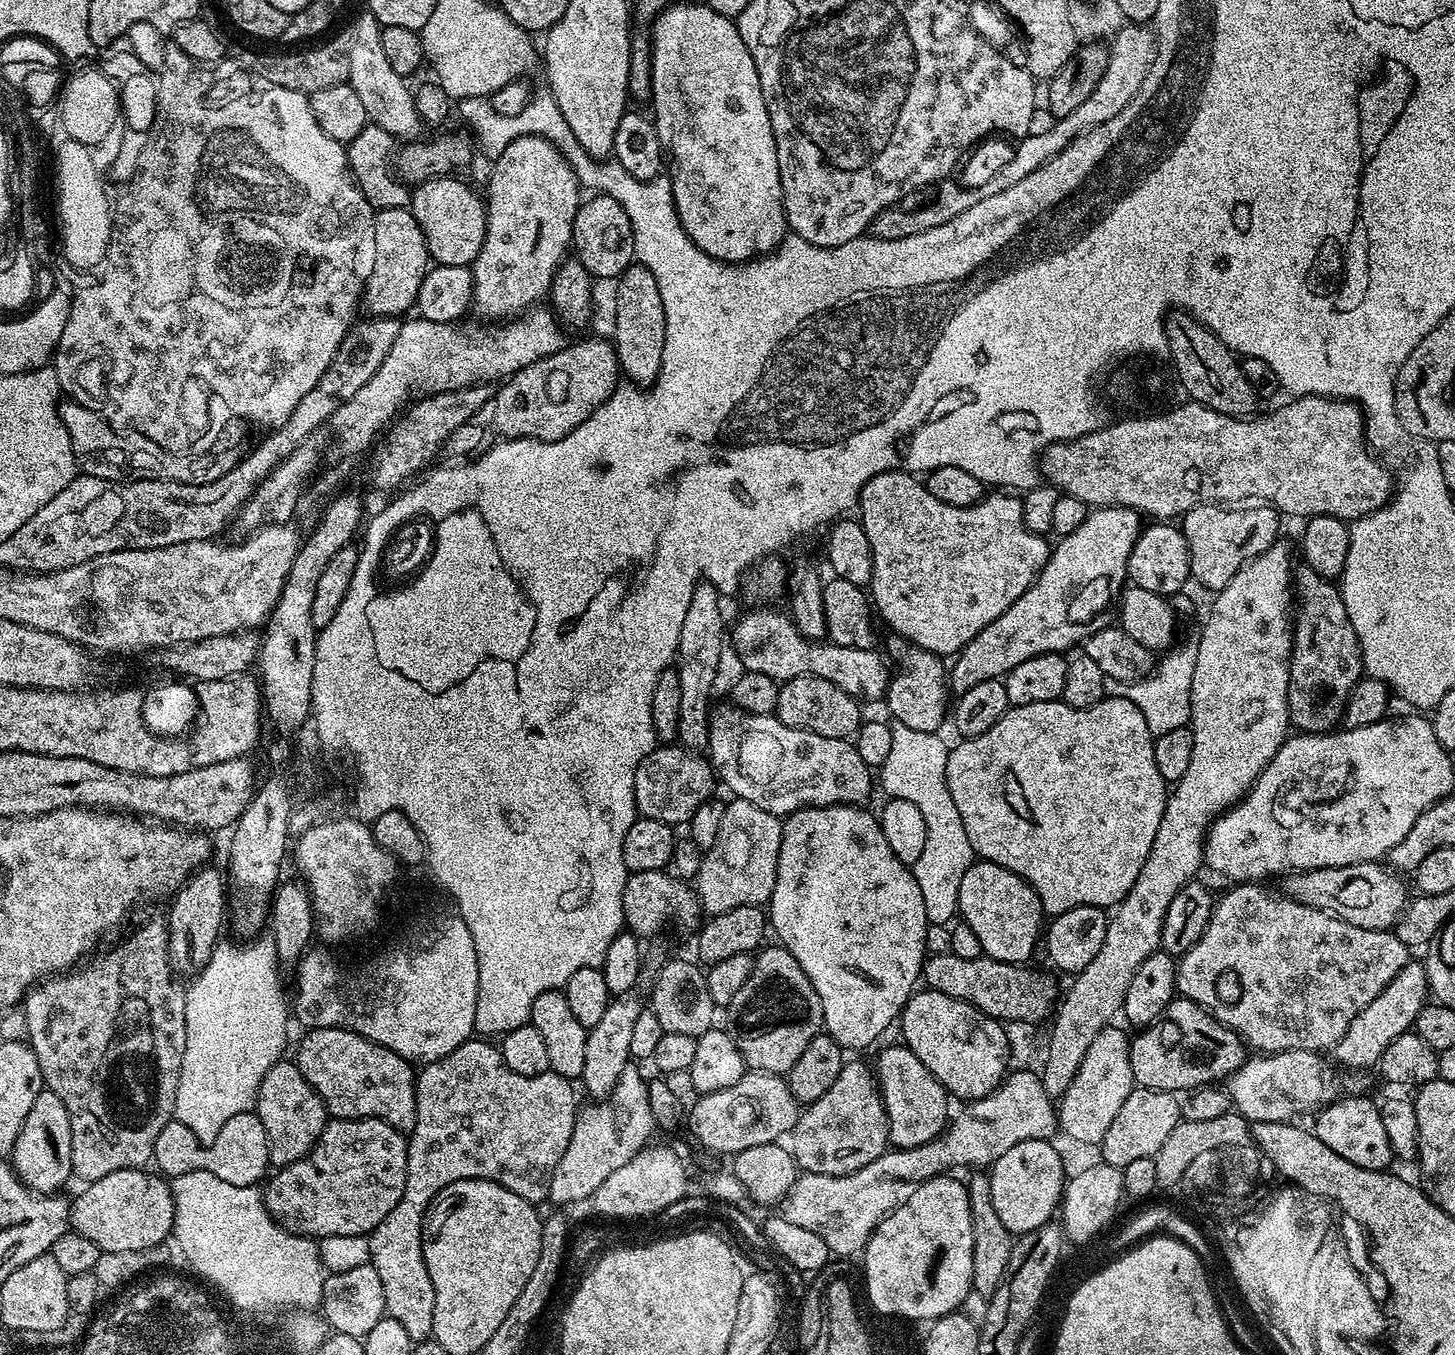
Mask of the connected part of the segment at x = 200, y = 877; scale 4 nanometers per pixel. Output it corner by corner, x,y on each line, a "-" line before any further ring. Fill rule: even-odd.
205,866
199,868
197,872
193,872
188,880
184,883
184,887
175,893
174,899
171,901
172,909
166,915
166,923
168,926
168,956
172,960
172,967
177,973
192,972
198,974
208,965
208,959
212,956
218,941
221,939
220,927
223,926
224,920
226,924
226,912
224,916
224,884
226,888
226,876
223,871
220,872
213,866

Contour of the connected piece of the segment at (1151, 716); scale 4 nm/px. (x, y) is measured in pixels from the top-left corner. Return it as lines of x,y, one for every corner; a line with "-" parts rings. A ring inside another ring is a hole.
1195,647
1180,648
1169,656
1161,655
1153,671
1143,678
1137,678
1131,684
1122,684
1119,680
1105,679
1104,691
1110,696
1124,696
1138,710
1142,710
1142,718
1146,718
1146,726
1150,726
1150,734
1155,738
1167,734
1170,730
1189,727
1190,686
1194,678
1196,665

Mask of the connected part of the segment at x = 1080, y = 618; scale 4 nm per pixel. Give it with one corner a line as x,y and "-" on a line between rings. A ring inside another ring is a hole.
1101,508
1089,511
1086,522
1082,522
1082,526
1078,526
1078,530
1074,530
1074,534
1069,536
1061,536
1055,541
1054,547
1049,551
1046,566
1038,574
1038,578
1028,587
1026,594
1022,594
1022,598
1018,598
1018,602
1014,602
1014,606
1010,606
1010,610
1006,610
1006,614
1002,614
998,618
994,618
994,622
990,622
990,626
986,626
986,630
982,630
976,635
972,641
966,645
961,652
951,661
950,664
950,688
953,693
961,694
966,690
970,690
970,686
978,686
978,682
986,682
987,680
995,680
1008,675
1010,670
1014,670
1014,666
1018,666
1022,662
1026,662
1026,658
1034,658
1041,656
1047,652
1067,653
1067,648
1083,645
1084,641
1089,640
1095,632
1109,627
1110,620
1108,615
1113,615
1114,605
1119,601
1120,593
1126,587
1128,580
1128,560
1132,557
1132,549
1136,547
1136,541
1142,535
1141,513
1136,512
1133,508

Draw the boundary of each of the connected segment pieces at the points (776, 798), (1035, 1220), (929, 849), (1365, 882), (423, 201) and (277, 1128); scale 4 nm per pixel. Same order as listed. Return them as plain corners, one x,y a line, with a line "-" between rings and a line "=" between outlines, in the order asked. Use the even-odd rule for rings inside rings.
775,714
739,717
728,729
711,729
707,755
719,779
737,800
754,802
770,814
787,817
800,808
832,804
864,806
874,788
874,772
858,755
855,743
822,738
810,730
786,726
=
1031,1140
1010,1146
1002,1158
990,1166
990,1194
994,1194
994,1210
1002,1218
1002,1226
1014,1234
1038,1230
1057,1215
1062,1204
1066,1171
1064,1160
1052,1140
=
893,723
890,754
878,769
879,787
881,784
891,799
906,798
906,802
914,802
926,821
926,847
918,862
911,865
911,870
918,882
918,890
922,890
926,918
932,926
957,919
958,886
962,886
962,874
966,874
968,867
974,863
970,838
966,838
966,826
962,826
962,814
958,814
958,806
954,806
954,798
950,798
950,790
946,786
946,762
950,748
940,738
934,732
910,730
910,726
=
1380,862
1337,868
1310,868
1285,875
1282,892
1289,900
1297,900
1306,906
1331,912
1333,916
1354,926
1362,926
1366,930
1388,930
1403,914
1404,906
1410,899
1410,892
1404,889
1404,884
1399,879
1403,880
=
455,175
436,176
415,185
410,192
410,211
418,222
428,243
429,257
437,265
446,267
468,266
475,261
488,225
486,204
=
288,1058
280,1059
266,1070
256,1095
254,1111
265,1126
269,1136
269,1158
276,1166
307,1157
308,1151
320,1141
322,1130
330,1119
322,1097
313,1090
310,1082
306,1082
300,1067

